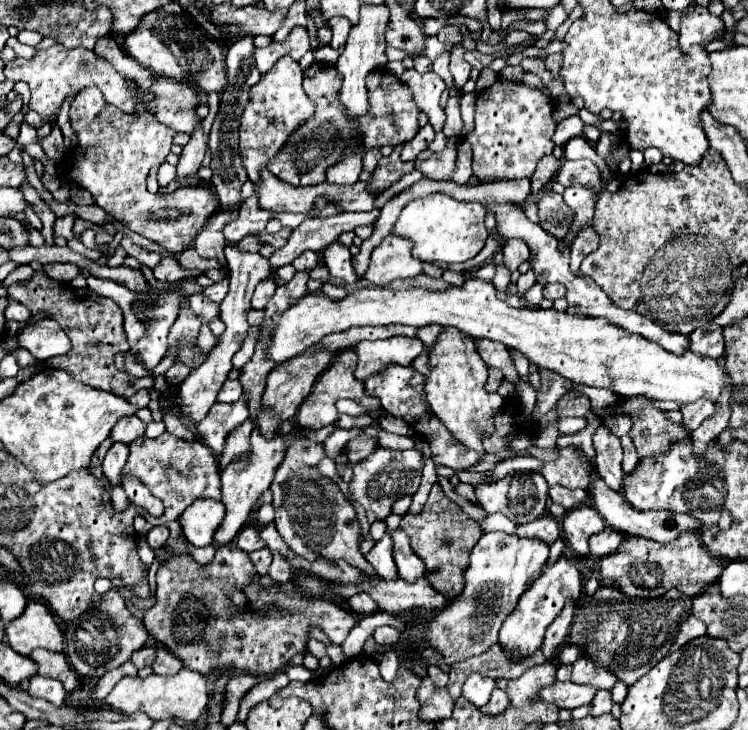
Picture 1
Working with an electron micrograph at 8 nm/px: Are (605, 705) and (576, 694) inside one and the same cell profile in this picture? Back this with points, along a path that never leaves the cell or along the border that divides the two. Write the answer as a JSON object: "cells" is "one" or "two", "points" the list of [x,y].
{"cells":"two","points":[[591,704],[592,699],[594,699],[596,693],[599,690]]}

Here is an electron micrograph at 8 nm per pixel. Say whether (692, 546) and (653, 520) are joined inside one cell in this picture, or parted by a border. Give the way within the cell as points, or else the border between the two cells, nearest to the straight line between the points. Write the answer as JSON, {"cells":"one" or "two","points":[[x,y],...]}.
{"cells":"two","points":[[625,536],[645,537],[646,539],[664,544],[671,543],[677,539],[677,536],[688,531],[698,533]]}

